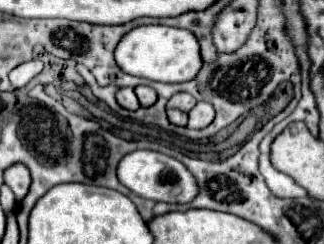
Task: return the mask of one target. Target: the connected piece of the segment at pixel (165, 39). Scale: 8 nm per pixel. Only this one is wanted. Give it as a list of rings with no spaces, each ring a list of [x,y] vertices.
[[[142,25],[132,29],[128,35],[122,37],[114,55],[122,71],[162,83],[192,81],[202,69],[200,45],[194,33],[190,33],[188,29],[176,29],[166,25]]]

